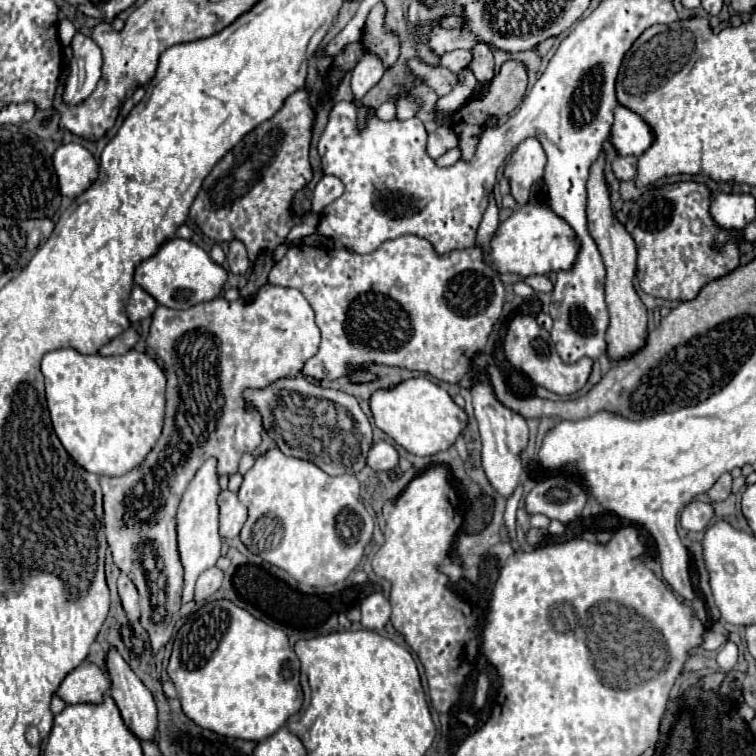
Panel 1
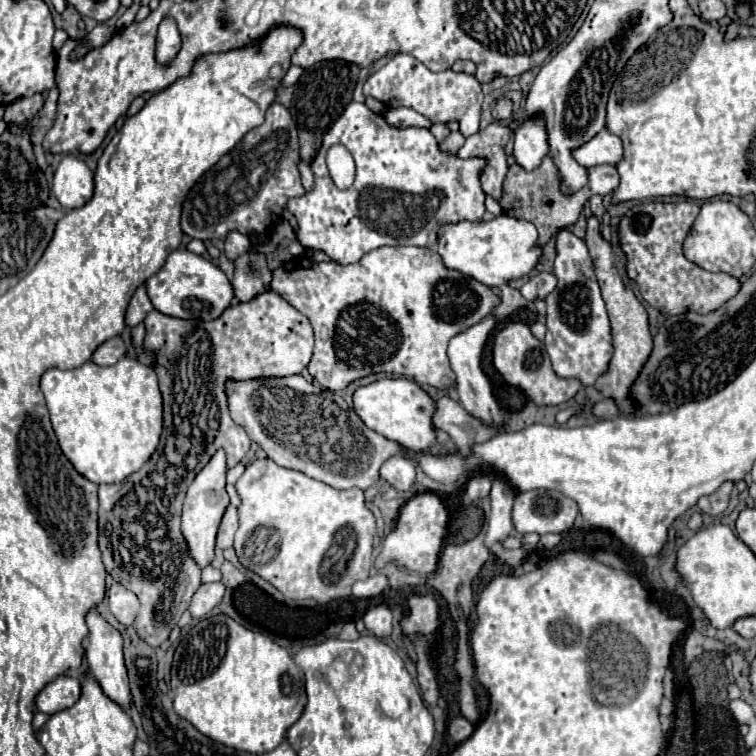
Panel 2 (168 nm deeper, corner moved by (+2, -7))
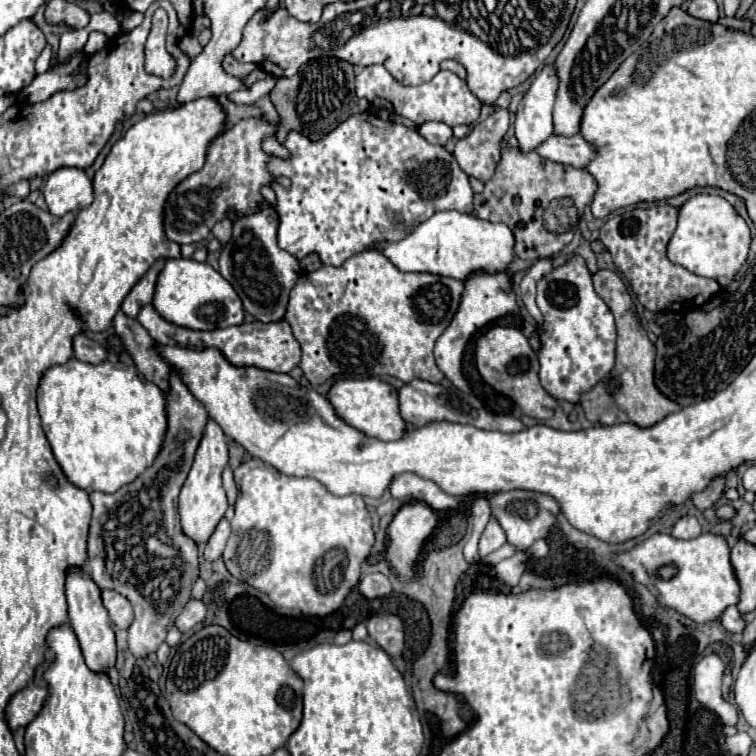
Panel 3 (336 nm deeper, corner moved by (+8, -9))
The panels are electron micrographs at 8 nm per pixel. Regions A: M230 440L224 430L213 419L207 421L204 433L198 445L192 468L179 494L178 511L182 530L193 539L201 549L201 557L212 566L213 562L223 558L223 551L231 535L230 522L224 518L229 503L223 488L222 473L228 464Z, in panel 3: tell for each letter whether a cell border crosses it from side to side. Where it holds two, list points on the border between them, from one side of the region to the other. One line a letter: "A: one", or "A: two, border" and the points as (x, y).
A: two, border (223, 518), (217, 523), (207, 541), (202, 545)

